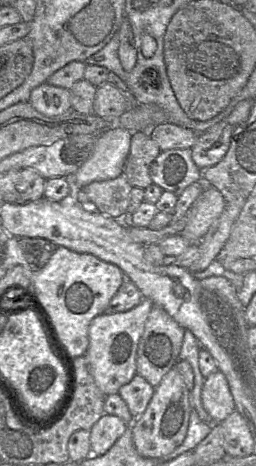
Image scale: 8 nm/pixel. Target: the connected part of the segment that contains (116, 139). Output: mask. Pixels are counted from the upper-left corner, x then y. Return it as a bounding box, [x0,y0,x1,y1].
[66,128,132,189]

